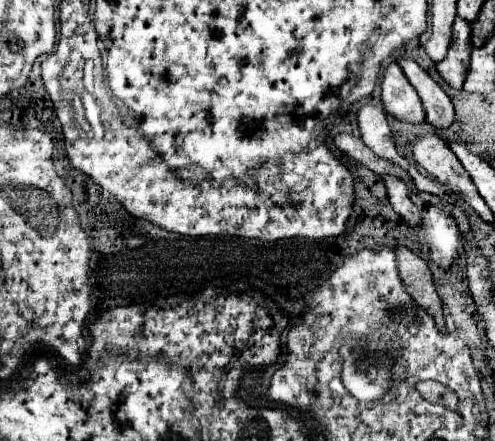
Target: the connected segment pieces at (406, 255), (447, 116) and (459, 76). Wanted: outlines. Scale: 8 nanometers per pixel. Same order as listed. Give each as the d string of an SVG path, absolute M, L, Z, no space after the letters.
M399 244L397 246L397 264L399 264L399 274L403 278L403 284L407 286L407 292L413 296L415 304L425 308L437 322L439 330L443 330L445 318L443 318L443 304L435 292L433 276L427 266L427 262L409 250L407 246Z
M399 58L397 64L403 68L411 86L417 90L417 94L423 102L425 120L429 124L433 124L435 128L447 128L455 120L451 98L441 90L439 84L435 84L431 80L431 76L425 70L421 70L421 66L415 60Z
M457 16L453 22L453 38L451 38L451 46L447 50L447 56L435 64L441 78L457 90L463 86L465 74L469 68L469 52L471 52L469 32L471 32L471 28L469 28L467 20Z

